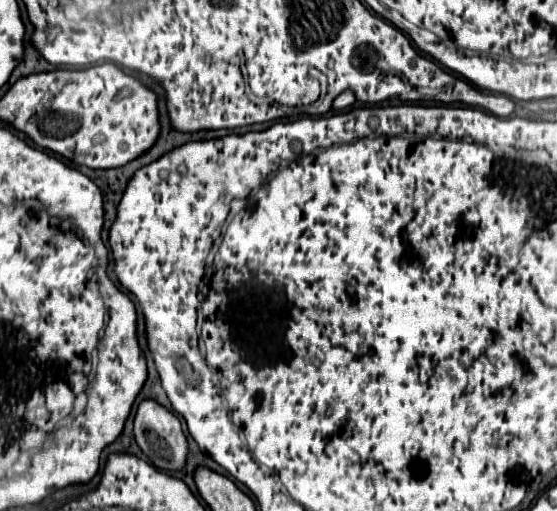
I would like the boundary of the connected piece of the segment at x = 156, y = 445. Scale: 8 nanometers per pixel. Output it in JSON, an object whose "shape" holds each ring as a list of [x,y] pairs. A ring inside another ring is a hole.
{"shape":[[[143,399],[137,407],[135,413],[135,421],[133,421],[133,431],[135,431],[135,441],[141,447],[141,451],[149,457],[149,461],[165,471],[165,473],[173,473],[177,469],[181,469],[185,465],[185,457],[187,457],[187,439],[183,435],[181,429],[181,421],[179,417],[165,409],[163,405],[159,405],[153,399]]]}

